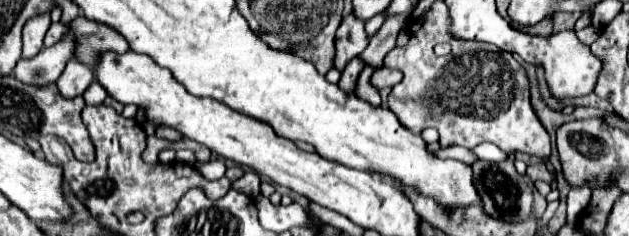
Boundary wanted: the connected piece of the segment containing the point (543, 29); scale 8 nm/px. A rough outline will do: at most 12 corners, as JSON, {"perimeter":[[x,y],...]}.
{"perimeter":[[551,18],[539,22],[539,28],[513,28],[533,34],[533,36],[549,36],[551,34]]}

